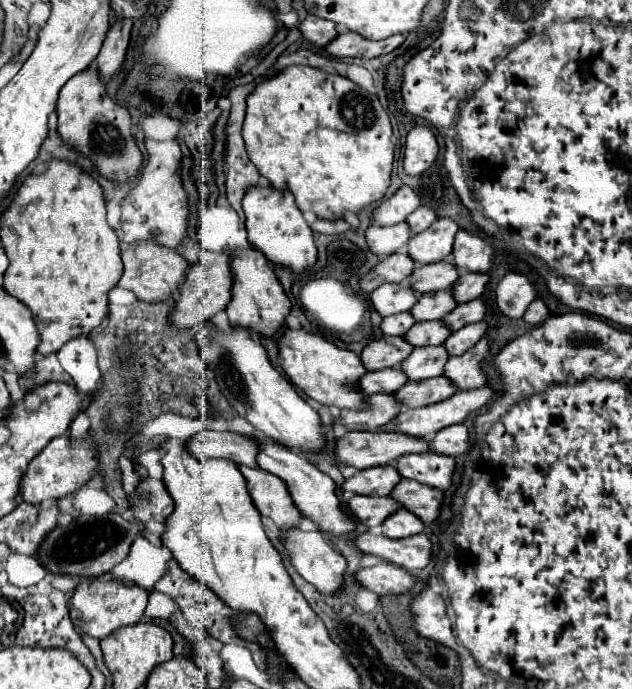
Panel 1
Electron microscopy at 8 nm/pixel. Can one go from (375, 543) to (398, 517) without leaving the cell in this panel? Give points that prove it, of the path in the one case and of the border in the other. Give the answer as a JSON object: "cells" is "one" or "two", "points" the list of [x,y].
{"cells":"two","points":[[378,531],[383,533],[384,536],[392,538],[392,540],[401,540],[401,538],[409,538],[409,536],[423,533]]}

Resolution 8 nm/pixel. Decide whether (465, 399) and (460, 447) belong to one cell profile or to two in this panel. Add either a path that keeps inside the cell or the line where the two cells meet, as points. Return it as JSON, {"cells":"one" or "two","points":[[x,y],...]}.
{"cells":"two","points":[[427,440],[432,439],[432,437],[439,430],[442,430],[447,426],[463,423]]}

